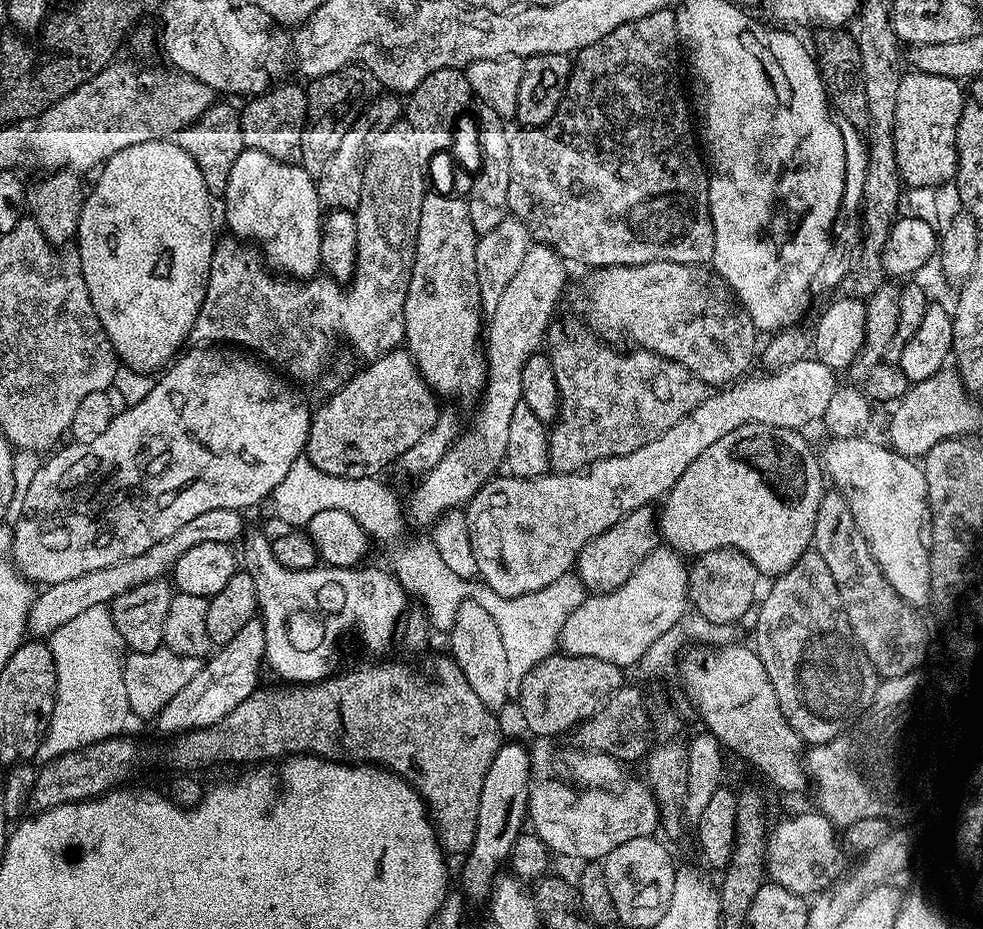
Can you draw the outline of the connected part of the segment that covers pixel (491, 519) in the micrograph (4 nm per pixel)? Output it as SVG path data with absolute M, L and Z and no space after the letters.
M805 358L793 365L786 366L784 369L776 371L765 371L762 376L745 375L743 378L721 387L713 394L705 395L704 401L698 406L694 406L694 410L690 410L690 414L686 414L686 418L682 418L678 422L674 422L674 426L670 426L670 430L666 430L656 440L646 442L646 446L638 446L638 450L630 450L630 454L622 454L621 456L611 456L605 460L595 460L587 468L579 472L566 472L563 474L545 474L535 476L534 478L518 478L507 474L497 475L488 483L481 486L478 494L474 494L474 498L468 501L466 505L466 515L468 518L468 533L470 534L470 546L474 550L474 562L476 563L476 571L479 579L484 579L489 584L491 591L502 596L518 596L526 595L531 592L542 590L546 586L550 586L552 582L562 578L563 575L573 571L576 555L582 550L582 546L586 546L586 542L590 542L590 538L594 538L598 534L602 534L606 530L610 530L610 526L614 526L614 522L618 522L626 514L630 514L630 510L638 510L647 507L653 502L659 501L671 488L674 482L678 482L678 478L682 478L682 474L686 470L686 466L690 466L690 462L694 462L694 458L698 458L698 454L702 454L702 450L710 450L710 446L714 446L714 442L718 442L718 438L722 438L730 430L738 430L738 426L743 424L770 424L772 426L782 426L783 428L793 427L792 420L816 420L819 421L824 415L827 403L830 402L830 394L834 394L834 390L838 387L837 373L830 366L826 366L815 358Z

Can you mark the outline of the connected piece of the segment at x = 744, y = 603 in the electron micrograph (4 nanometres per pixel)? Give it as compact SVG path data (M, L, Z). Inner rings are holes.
M718 548L703 552L691 561L688 570L688 599L691 607L696 607L700 616L705 616L707 623L733 625L757 603L756 583L762 580L762 574L746 558L746 554L737 548Z

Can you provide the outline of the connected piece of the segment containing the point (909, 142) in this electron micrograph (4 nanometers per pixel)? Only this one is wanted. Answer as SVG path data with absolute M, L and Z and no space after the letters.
M915 70L905 71L901 75L898 82L898 98L894 106L894 154L898 162L901 181L908 188L936 188L955 177L958 162L956 135L965 99L966 92L959 80Z

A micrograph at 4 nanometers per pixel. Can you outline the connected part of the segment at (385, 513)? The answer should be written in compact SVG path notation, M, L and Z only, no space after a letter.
M298 462L290 468L289 474L275 487L270 497L277 516L290 528L305 527L315 514L323 510L346 510L354 522L362 526L369 537L380 540L392 540L404 528L406 516L402 511L402 500L395 496L376 476L362 478L342 478L328 476L316 466L307 462Z

